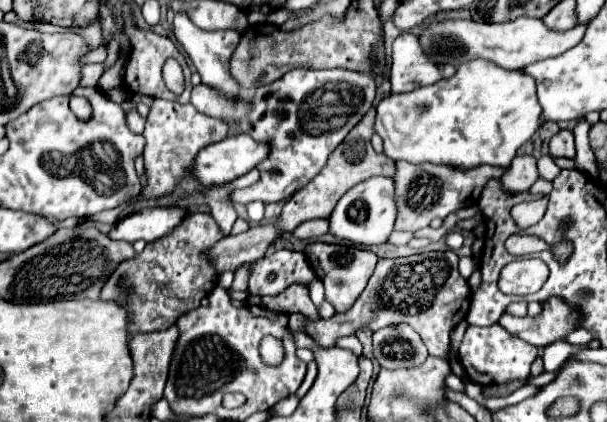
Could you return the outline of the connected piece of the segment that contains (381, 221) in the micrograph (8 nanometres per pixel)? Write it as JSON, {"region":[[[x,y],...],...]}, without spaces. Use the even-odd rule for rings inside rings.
{"region":[[[373,176],[365,182],[359,182],[353,186],[335,206],[335,210],[329,216],[329,232],[335,234],[337,238],[351,240],[357,244],[383,244],[389,240],[393,226],[397,220],[397,200],[395,200],[395,182],[393,178],[387,176]],[[363,210],[365,210],[365,220],[363,220]]]}

